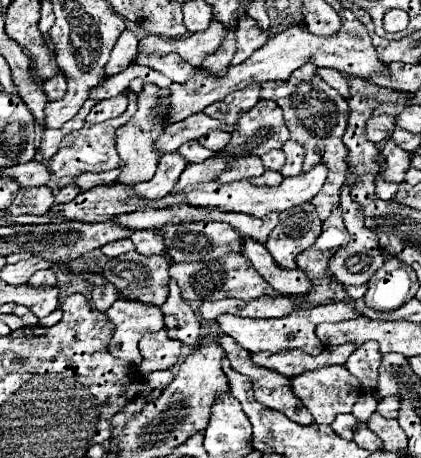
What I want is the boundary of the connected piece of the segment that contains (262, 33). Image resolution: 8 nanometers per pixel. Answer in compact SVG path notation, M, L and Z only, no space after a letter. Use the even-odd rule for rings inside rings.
M241 16L239 18L239 32L235 32L237 38L237 52L233 56L233 64L245 62L257 48L261 48L267 40L271 40L277 32L271 30L261 30L257 22L251 16Z

